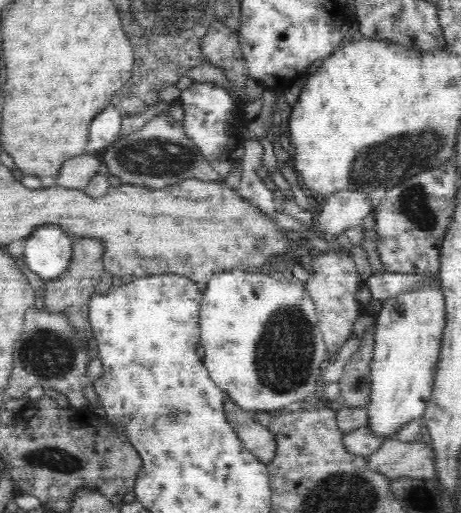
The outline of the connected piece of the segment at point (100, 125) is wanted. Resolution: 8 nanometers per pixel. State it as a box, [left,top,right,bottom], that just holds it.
[88,105,122,151]

